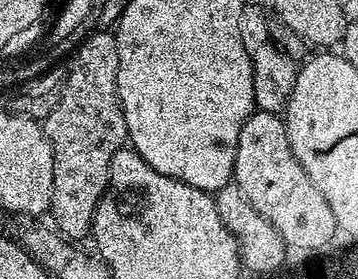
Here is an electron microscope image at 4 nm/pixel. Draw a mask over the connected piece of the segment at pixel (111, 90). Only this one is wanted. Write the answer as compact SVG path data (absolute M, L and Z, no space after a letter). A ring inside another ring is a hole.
M98 29L95 35L87 34L81 40L78 52L69 56L66 84L59 104L44 116L44 130L50 140L50 148L54 154L54 184L52 185L52 201L49 214L54 215L52 223L55 228L64 227L63 236L70 241L82 241L91 234L94 226L94 214L98 203L104 197L106 186L110 183L112 157L122 147L127 146L128 136L126 122L118 96L116 73L120 69L120 53L116 45L116 34L106 29Z

